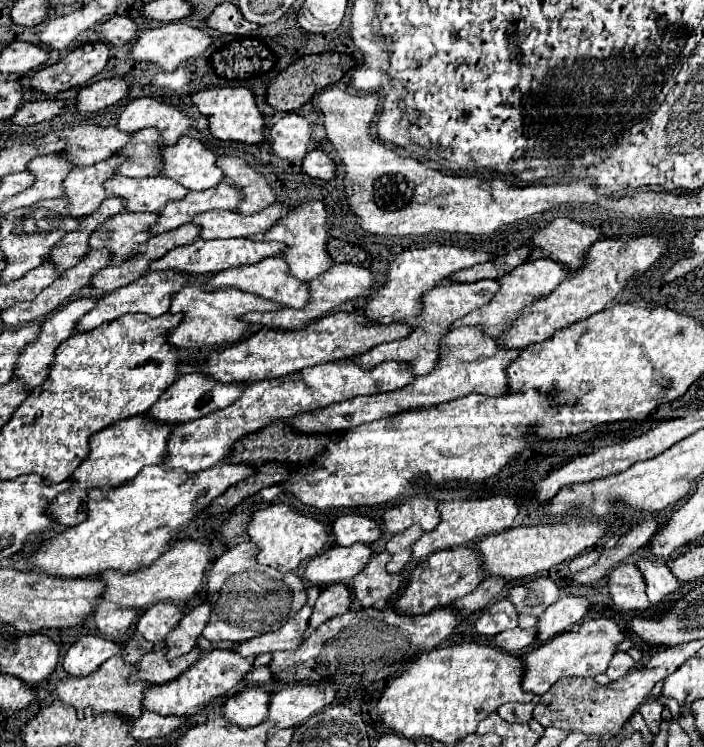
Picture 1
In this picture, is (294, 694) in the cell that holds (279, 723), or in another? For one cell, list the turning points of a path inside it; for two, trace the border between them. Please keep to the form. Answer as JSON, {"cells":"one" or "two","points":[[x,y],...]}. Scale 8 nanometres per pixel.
{"cells":"one","points":[[281,724],[282,704]]}

